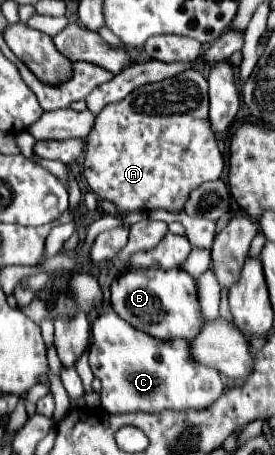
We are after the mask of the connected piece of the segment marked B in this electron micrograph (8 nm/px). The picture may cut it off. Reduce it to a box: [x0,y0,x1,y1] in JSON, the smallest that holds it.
[111,269,205,341]

